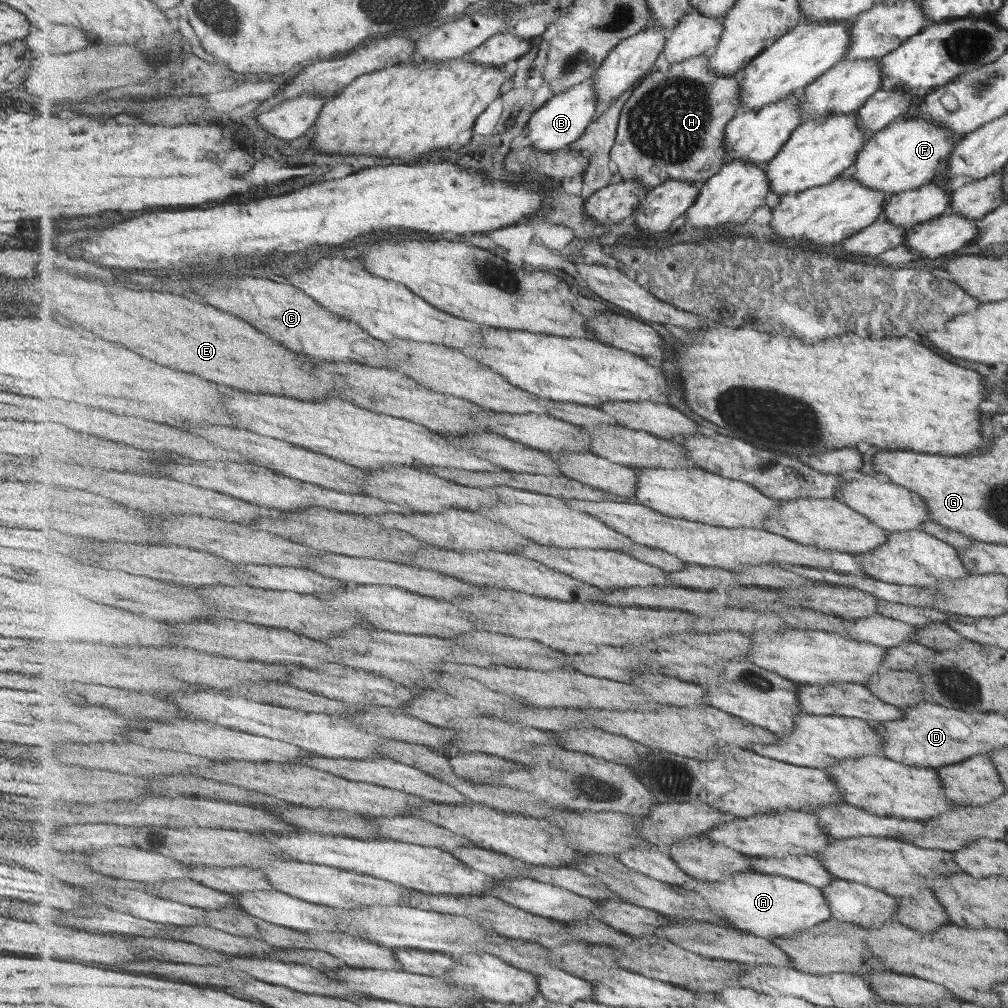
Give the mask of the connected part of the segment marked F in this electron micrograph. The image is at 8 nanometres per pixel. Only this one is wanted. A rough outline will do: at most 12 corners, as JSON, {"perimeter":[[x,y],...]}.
{"perimeter":[[908,118],[870,136],[844,178],[893,195],[947,168],[959,140]]}

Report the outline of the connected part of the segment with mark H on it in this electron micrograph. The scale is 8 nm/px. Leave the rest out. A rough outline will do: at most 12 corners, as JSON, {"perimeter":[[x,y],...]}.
{"perimeter":[[708,54],[653,70],[610,156],[648,189],[708,181],[742,111]]}

